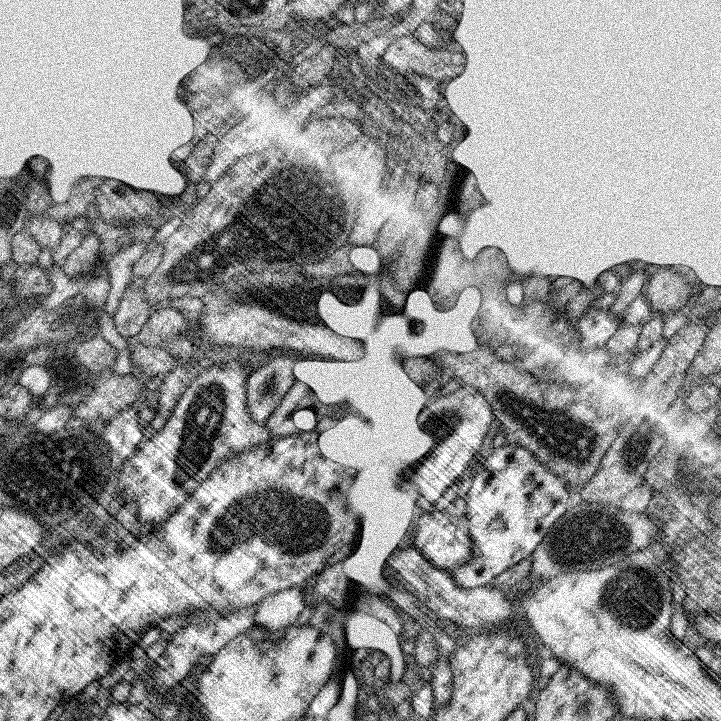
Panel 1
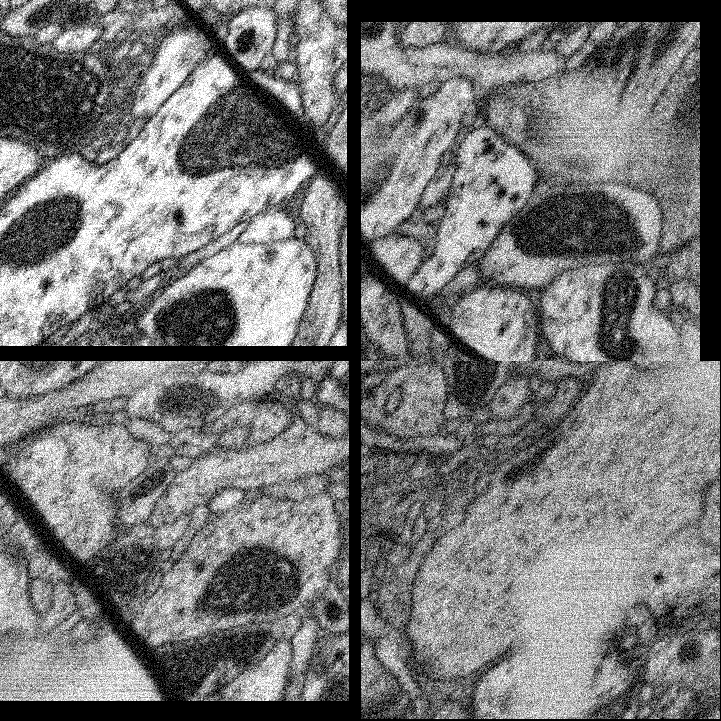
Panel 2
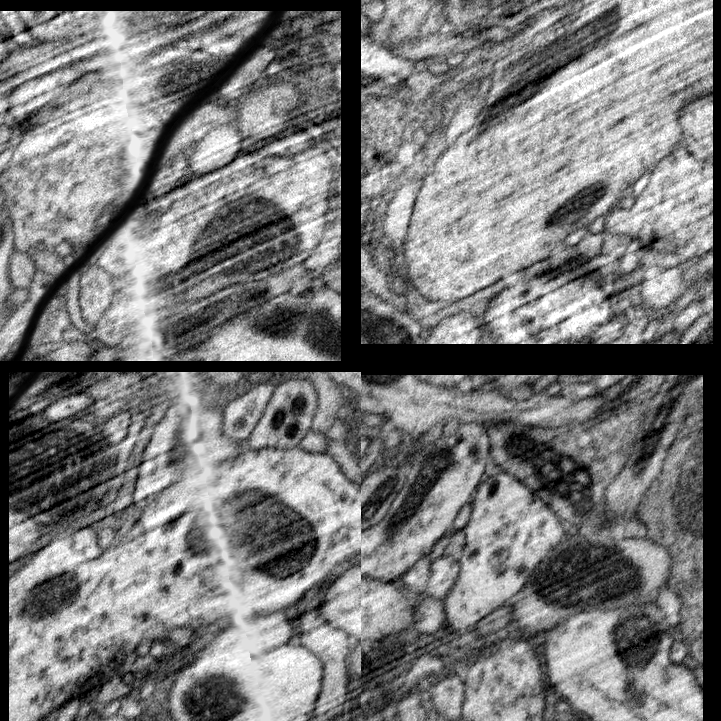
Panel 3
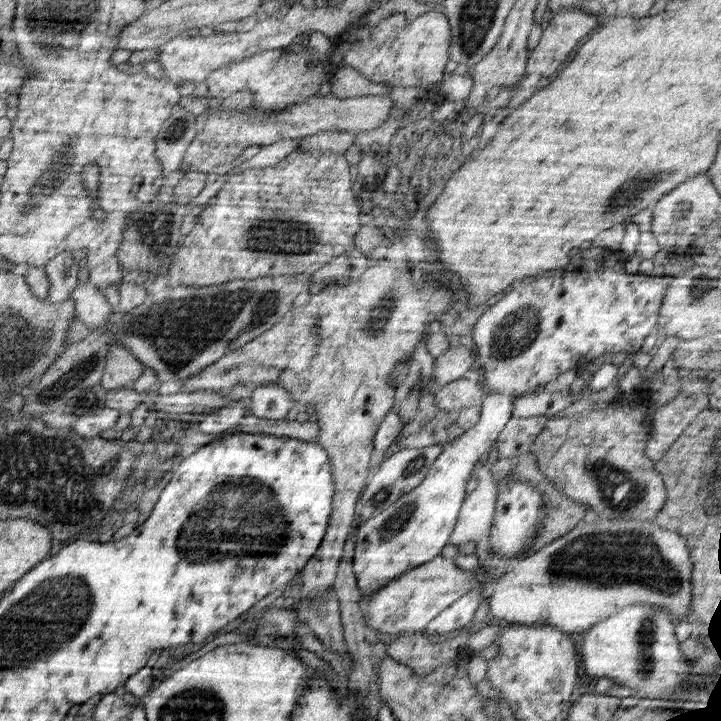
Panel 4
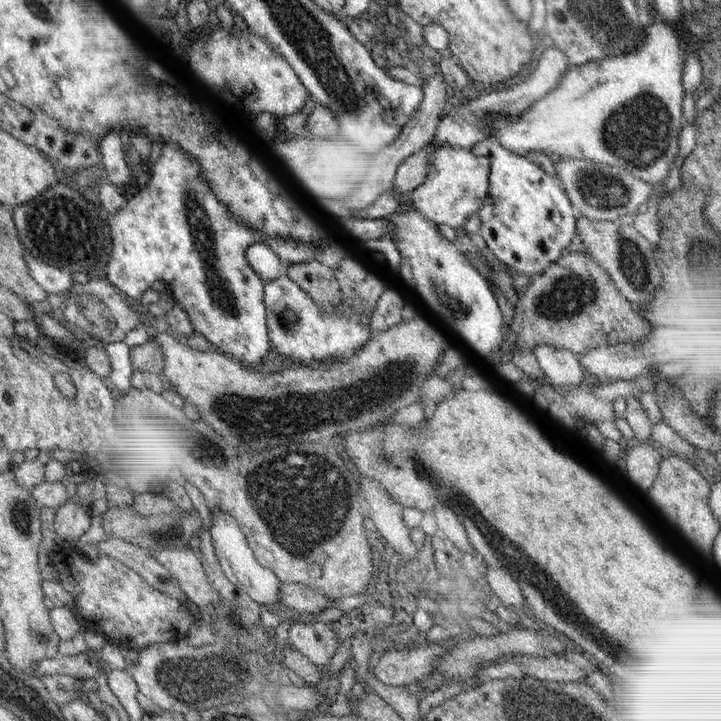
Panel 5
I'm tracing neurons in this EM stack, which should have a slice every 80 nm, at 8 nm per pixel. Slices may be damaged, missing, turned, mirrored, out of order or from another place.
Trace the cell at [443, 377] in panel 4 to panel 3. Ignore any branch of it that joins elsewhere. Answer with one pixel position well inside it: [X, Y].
[455, 335]

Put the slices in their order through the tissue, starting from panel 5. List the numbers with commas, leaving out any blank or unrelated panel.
5, 1, 3, 2, 4

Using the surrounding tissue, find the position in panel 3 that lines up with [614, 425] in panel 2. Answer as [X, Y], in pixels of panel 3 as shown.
[605, 52]

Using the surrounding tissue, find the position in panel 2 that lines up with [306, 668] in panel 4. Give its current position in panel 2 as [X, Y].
[312, 275]

